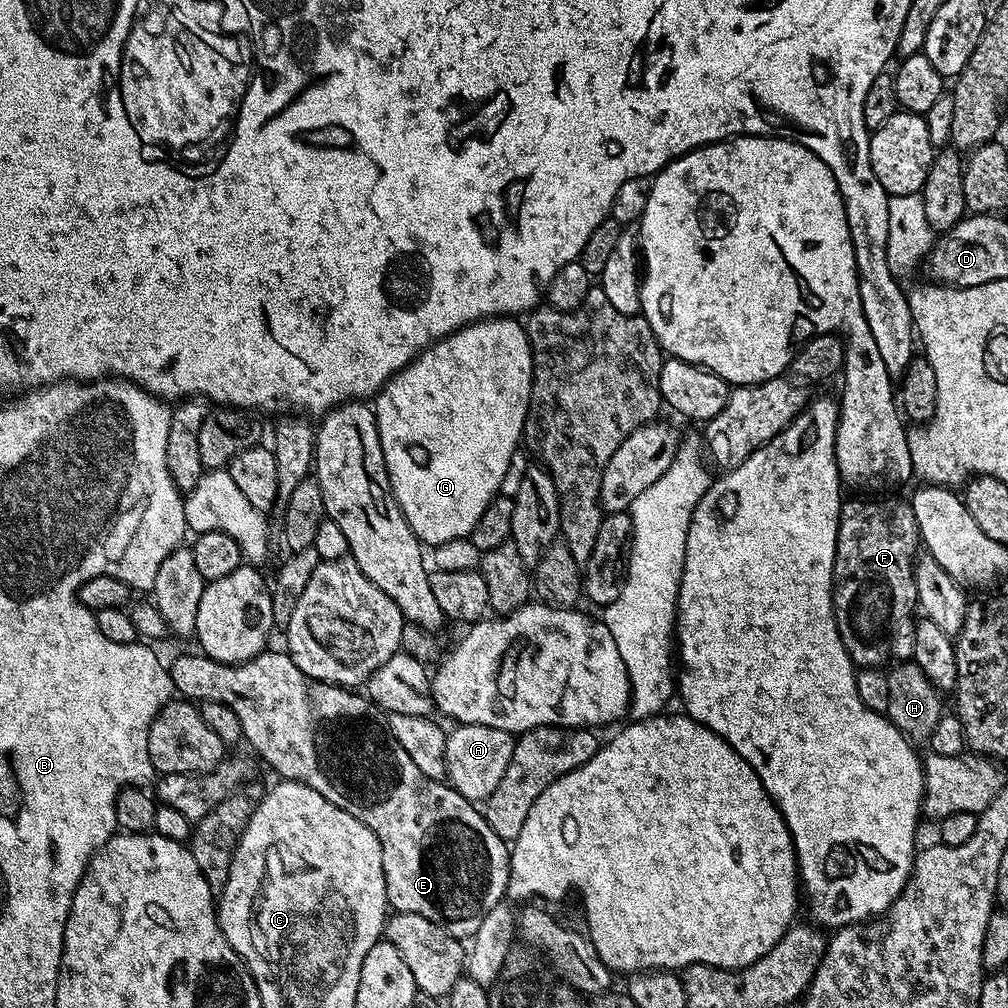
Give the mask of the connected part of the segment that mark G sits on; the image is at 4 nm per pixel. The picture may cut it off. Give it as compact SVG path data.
M497 316L486 320L478 320L452 332L443 340L428 345L416 359L408 363L401 372L396 372L384 383L384 387L374 397L376 413L376 429L382 442L384 465L388 471L388 481L392 487L392 496L396 505L402 510L410 530L420 539L421 545L435 546L442 542L450 542L454 538L471 537L478 518L482 518L482 510L490 506L492 499L498 495L502 478L506 478L506 466L510 466L510 458L517 452L524 434L524 419L528 413L530 390L532 389L532 347L528 341L525 325L519 319Z

